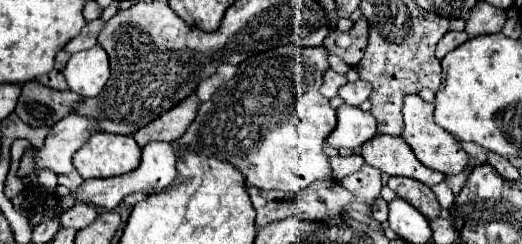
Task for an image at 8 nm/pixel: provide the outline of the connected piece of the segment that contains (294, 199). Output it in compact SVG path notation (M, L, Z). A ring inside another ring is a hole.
M323 179L323 181L315 181L309 187L305 187L299 193L285 193L285 191L259 191L257 187L247 187L247 193L251 197L251 203L257 211L255 217L255 225L257 227L265 227L273 221L279 219L287 219L287 217L301 217L307 221L325 221L331 217L341 219L343 213L347 211L349 203L353 203L353 193L349 193L337 179Z

